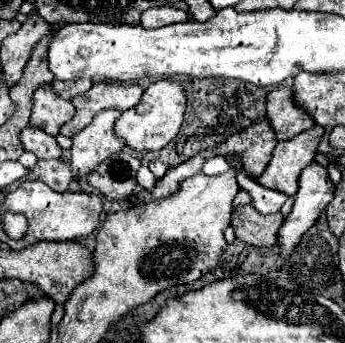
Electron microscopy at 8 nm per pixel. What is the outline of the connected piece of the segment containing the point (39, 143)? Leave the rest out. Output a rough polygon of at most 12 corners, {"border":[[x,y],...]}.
{"border":[[24,127],[20,143],[38,159],[60,159],[54,137],[38,127]]}

